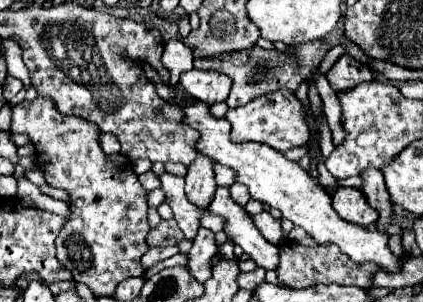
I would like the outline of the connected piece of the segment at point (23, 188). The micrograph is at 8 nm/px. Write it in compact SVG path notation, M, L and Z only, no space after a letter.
M17 179L18 182L18 202L24 207L37 207L51 211L55 215L61 215L63 219L71 219L69 205L65 201L57 201L49 195L43 195L29 179Z

